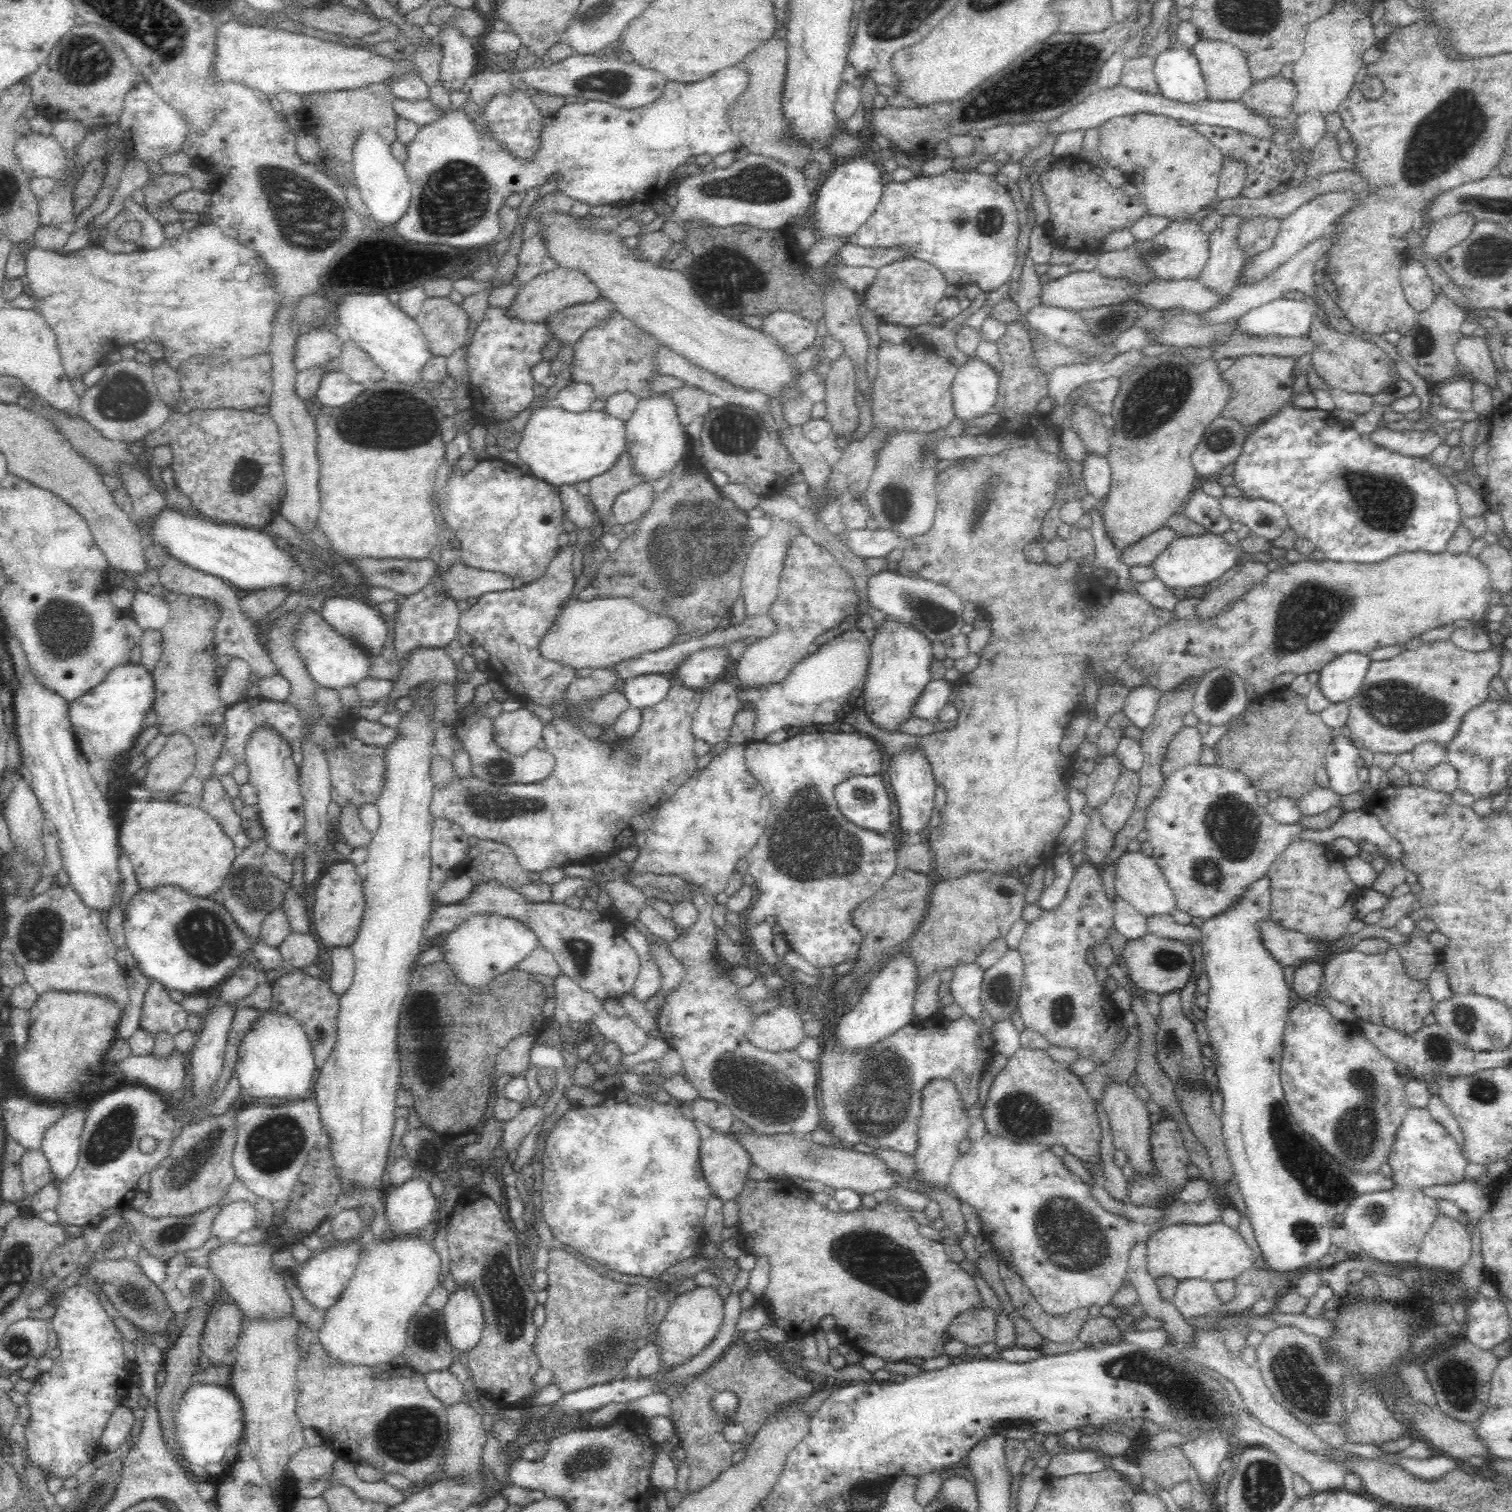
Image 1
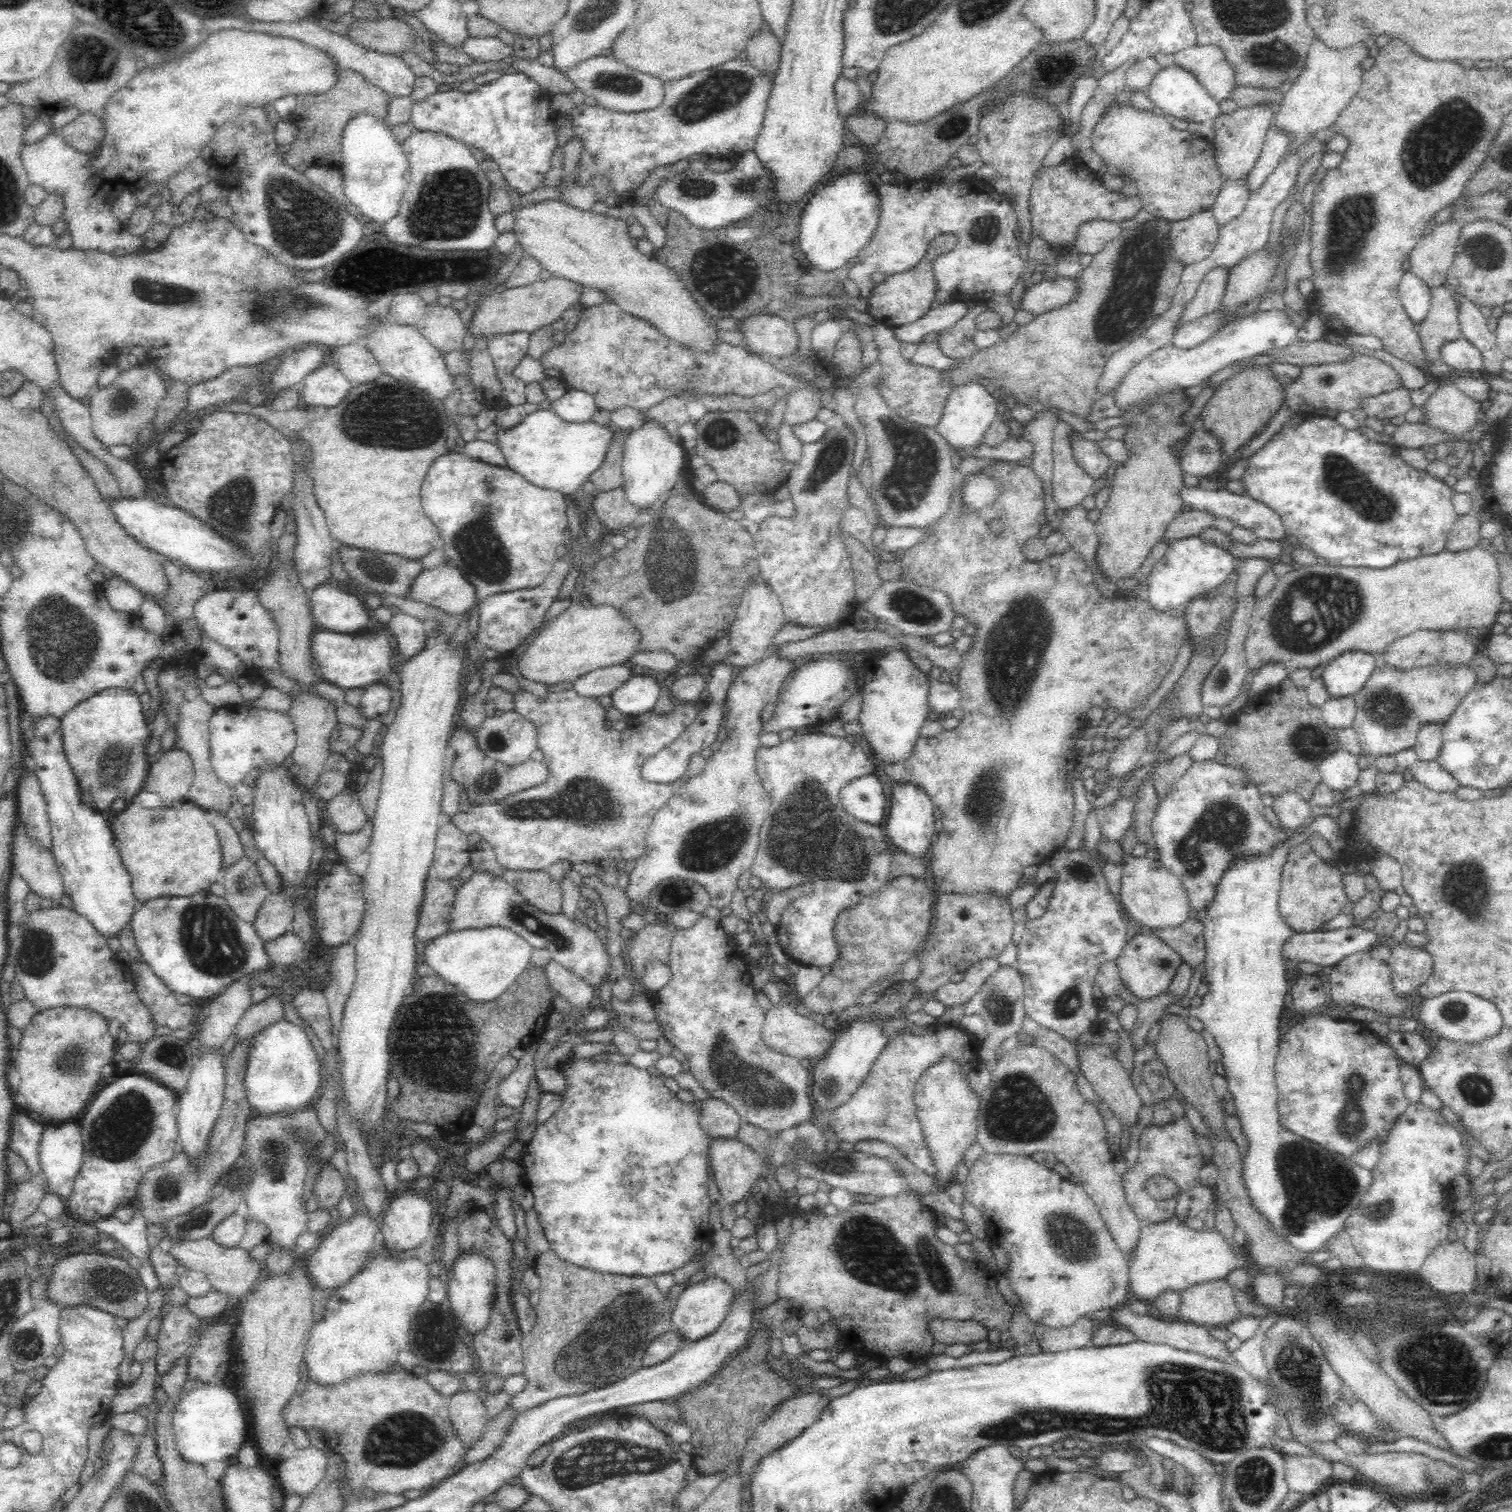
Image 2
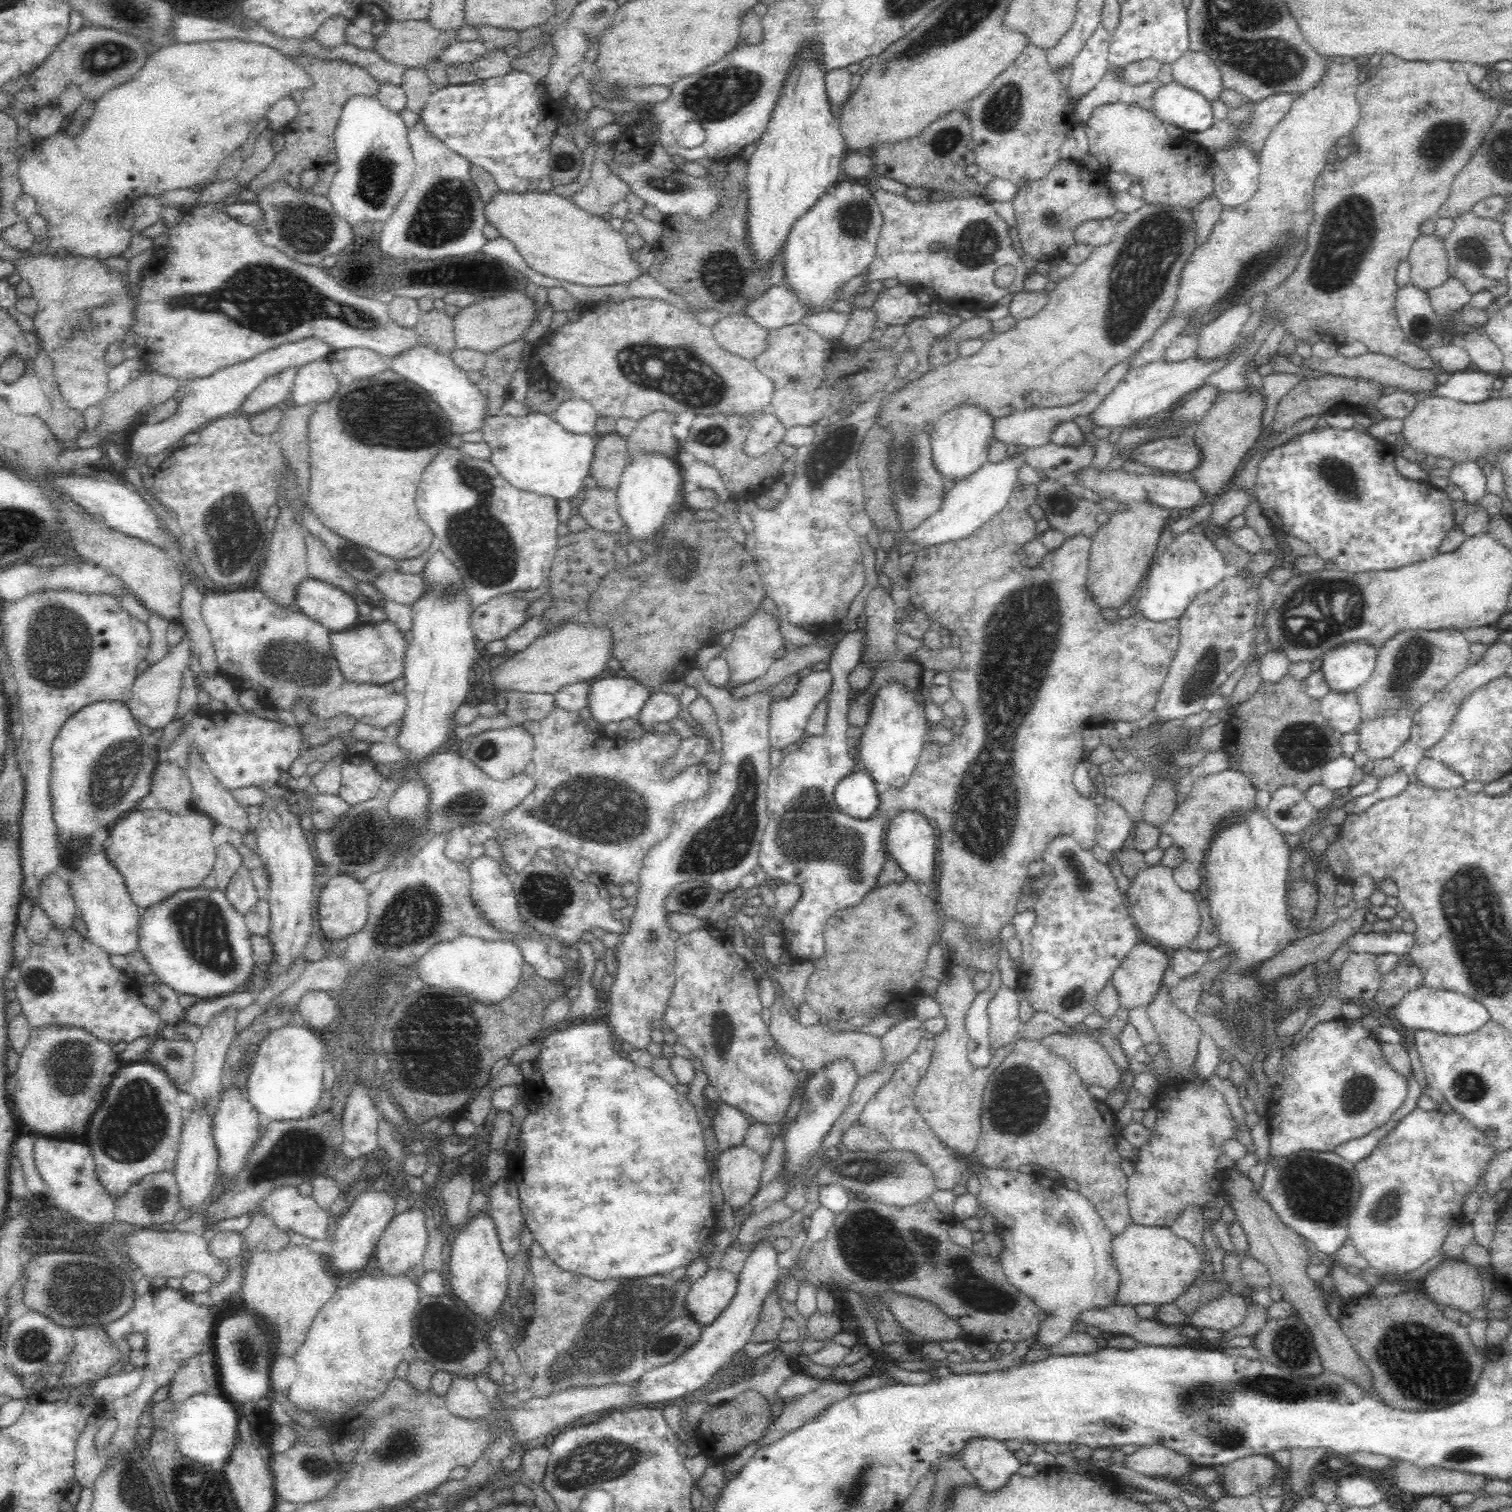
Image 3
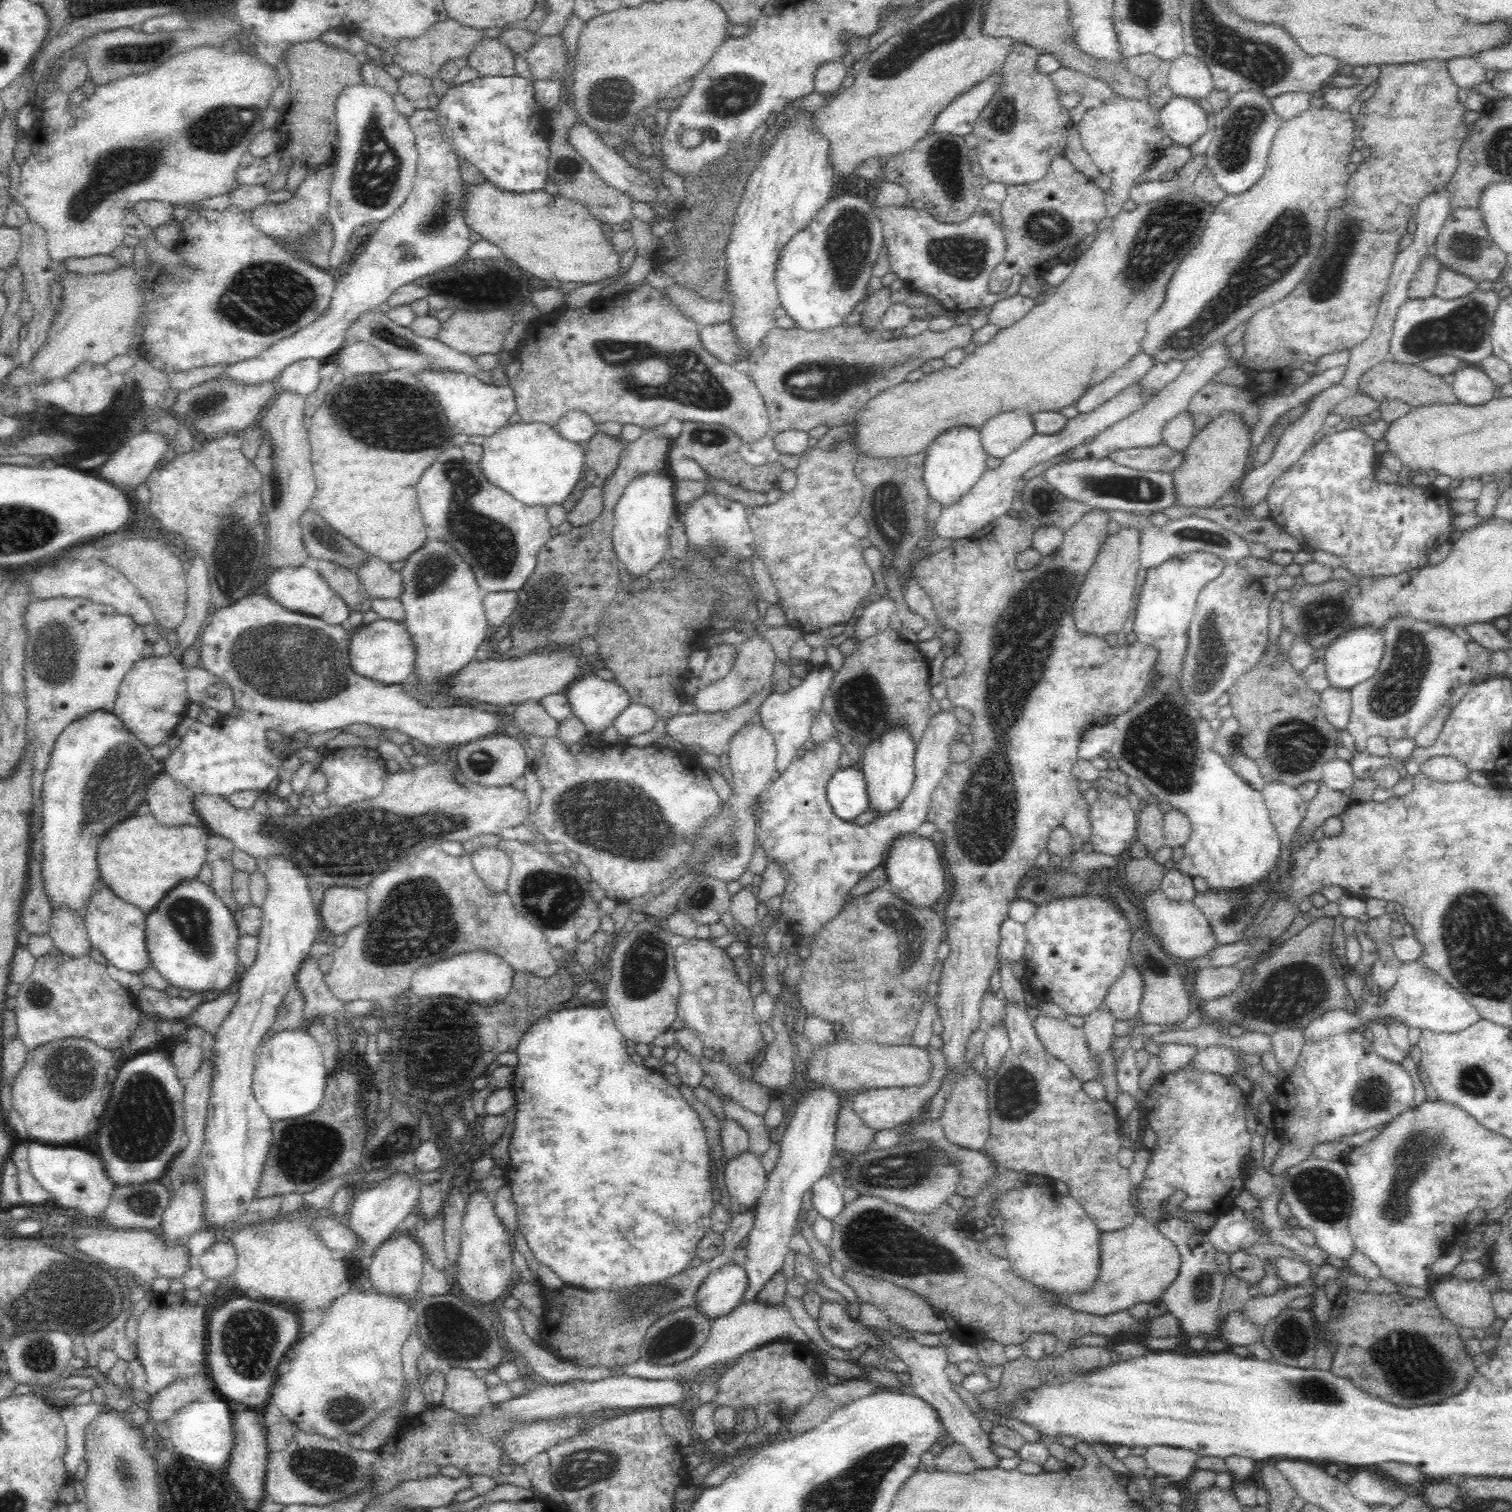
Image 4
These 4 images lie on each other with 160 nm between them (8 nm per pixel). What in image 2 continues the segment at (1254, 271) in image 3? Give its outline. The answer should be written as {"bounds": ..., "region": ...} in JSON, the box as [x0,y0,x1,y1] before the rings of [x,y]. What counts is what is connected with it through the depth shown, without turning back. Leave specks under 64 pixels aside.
{"bounds":[1272,36,1368,155],"region":[[[1320,36],[1312,40],[1306,64],[1292,80],[1292,88],[1286,92],[1282,105],[1273,114],[1272,121],[1288,131],[1296,133],[1296,140],[1288,148],[1288,155],[1308,137],[1326,128],[1332,128],[1340,111],[1351,102],[1360,90],[1363,72],[1362,60],[1368,56],[1366,42],[1356,42],[1348,48],[1330,48]]]}

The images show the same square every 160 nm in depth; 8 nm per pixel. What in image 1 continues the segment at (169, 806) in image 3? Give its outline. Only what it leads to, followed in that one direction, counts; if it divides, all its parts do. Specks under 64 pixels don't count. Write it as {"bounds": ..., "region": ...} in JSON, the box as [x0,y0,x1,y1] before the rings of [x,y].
{"bounds":[141,731,197,793],"region":[[[182,731],[167,734],[160,752],[149,762],[141,786],[150,792],[164,790],[176,793],[192,774],[197,755],[194,743]]]}

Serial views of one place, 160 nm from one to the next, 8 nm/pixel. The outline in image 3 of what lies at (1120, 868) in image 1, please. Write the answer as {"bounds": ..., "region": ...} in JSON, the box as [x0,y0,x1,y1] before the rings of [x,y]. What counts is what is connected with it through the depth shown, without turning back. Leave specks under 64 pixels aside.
{"bounds":[1128,864,1200,951],"region":[[[1148,864],[1136,871],[1128,886],[1128,910],[1140,936],[1151,936],[1166,950],[1177,951],[1186,946],[1198,932],[1200,914],[1198,902],[1191,892],[1182,890],[1173,877],[1173,871],[1168,866]]]}

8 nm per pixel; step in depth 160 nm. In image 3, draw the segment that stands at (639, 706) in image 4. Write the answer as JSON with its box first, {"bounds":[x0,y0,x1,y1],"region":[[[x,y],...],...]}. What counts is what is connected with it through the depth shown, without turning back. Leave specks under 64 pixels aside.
{"bounds":[635,691,682,731],"region":[[[656,691],[644,705],[640,715],[635,719],[642,728],[650,731],[659,723],[671,721],[676,716],[682,716],[680,710],[680,696],[668,692]]]}

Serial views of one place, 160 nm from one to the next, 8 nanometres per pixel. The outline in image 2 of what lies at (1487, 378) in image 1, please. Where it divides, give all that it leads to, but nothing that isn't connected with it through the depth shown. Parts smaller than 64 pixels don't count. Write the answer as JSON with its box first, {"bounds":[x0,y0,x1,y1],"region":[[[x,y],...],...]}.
{"bounds":[1440,336,1484,374],"region":[[[1464,336],[1447,342],[1440,348],[1440,352],[1442,353],[1442,362],[1452,366],[1459,373],[1474,374],[1484,371],[1482,350]]]}

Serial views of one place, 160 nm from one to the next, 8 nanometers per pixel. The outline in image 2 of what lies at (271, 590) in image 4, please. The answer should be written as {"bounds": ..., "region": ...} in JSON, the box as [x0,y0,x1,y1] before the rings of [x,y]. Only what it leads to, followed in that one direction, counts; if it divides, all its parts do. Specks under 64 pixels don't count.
{"bounds":[309,584,372,635],"region":[[[322,584],[312,592],[309,602],[315,624],[321,628],[338,634],[351,635],[367,633],[368,628],[370,628],[370,614],[372,614],[372,611],[366,608],[361,597],[354,596],[354,594],[344,593],[344,591],[334,586]]]}

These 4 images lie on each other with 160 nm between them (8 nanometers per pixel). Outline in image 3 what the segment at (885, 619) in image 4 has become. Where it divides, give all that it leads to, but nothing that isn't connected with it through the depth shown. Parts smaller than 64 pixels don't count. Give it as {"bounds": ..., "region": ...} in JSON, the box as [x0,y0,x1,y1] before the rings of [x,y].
{"bounds":[759,630,890,961],"region":[[[862,630],[849,632],[829,658],[833,684],[825,698],[828,716],[826,716],[824,732],[802,740],[796,750],[782,751],[780,764],[770,767],[767,776],[768,826],[765,828],[760,848],[759,866],[770,880],[802,885],[802,898],[784,918],[779,933],[784,941],[782,942],[784,952],[798,961],[820,961],[827,954],[824,932],[828,920],[838,910],[854,906],[864,900],[864,896],[878,886],[880,872],[888,857],[884,847],[885,828],[890,814],[886,814],[886,818],[878,818],[878,814],[875,814],[868,820],[852,820],[850,815],[840,811],[834,796],[834,790],[840,780],[857,768],[856,760],[846,741],[846,730],[849,728],[848,704],[852,695],[848,676],[860,662],[862,638],[864,638]]]}

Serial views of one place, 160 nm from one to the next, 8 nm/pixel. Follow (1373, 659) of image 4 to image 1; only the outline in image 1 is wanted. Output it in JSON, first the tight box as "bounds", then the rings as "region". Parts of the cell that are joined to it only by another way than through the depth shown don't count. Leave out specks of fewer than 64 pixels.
{"bounds":[1319,653,1370,702],"region":[[[1344,653],[1319,670],[1319,689],[1331,702],[1349,701],[1363,683],[1370,659],[1360,653]]]}

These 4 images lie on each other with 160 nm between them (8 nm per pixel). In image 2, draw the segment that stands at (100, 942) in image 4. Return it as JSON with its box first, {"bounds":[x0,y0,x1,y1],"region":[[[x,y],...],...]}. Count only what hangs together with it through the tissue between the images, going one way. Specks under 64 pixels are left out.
{"bounds":[24,714,138,938],"region":[[[46,714],[31,724],[28,730],[32,736],[28,738],[28,744],[24,744],[28,755],[25,764],[37,778],[45,802],[45,812],[51,824],[51,849],[63,880],[63,890],[72,899],[74,910],[88,918],[100,934],[105,938],[118,937],[129,926],[138,901],[133,896],[131,876],[115,842],[112,822],[104,811],[84,799],[80,779],[66,755],[61,718]]]}

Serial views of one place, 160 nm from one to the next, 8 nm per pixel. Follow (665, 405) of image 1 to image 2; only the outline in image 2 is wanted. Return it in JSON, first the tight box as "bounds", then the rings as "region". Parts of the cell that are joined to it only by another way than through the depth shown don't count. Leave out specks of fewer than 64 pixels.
{"bounds":[623,419,685,510],"region":[[[656,419],[643,420],[640,426],[636,425],[624,441],[623,454],[623,490],[633,504],[642,510],[648,508],[658,500],[660,494],[669,496],[670,491],[680,480],[680,472],[685,467],[685,451],[682,440],[673,438],[671,432],[662,421]]]}

